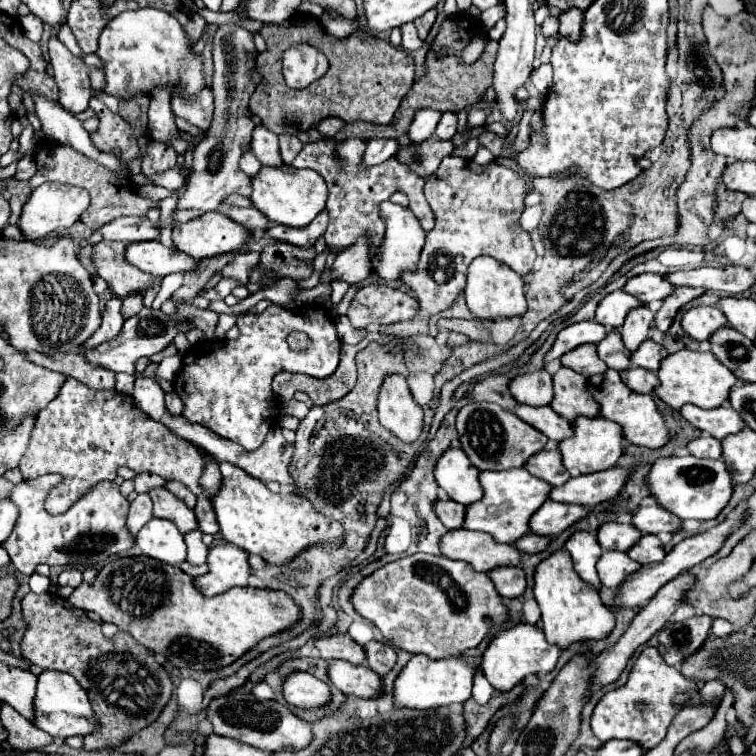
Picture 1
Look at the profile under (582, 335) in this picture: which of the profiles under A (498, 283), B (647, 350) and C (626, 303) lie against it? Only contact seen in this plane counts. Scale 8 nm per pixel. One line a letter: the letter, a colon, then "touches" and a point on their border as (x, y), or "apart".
A: apart
B: apart
C: touches (600, 323)

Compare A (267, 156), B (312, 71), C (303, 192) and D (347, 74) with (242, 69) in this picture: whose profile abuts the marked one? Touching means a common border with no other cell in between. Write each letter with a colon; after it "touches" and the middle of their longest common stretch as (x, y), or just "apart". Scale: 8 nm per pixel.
A: touches (252, 134)
B: apart
C: touches (251, 187)
D: touches (250, 96)

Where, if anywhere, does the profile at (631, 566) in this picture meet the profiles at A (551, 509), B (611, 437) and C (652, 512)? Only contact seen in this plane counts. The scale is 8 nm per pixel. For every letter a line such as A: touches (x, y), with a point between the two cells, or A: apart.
A: apart
B: apart
C: apart

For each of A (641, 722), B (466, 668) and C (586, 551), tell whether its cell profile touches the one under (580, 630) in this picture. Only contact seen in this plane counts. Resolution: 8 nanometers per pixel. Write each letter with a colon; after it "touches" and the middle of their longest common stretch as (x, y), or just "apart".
A: apart
B: apart
C: touches (577, 573)

